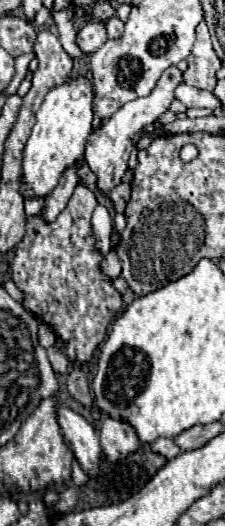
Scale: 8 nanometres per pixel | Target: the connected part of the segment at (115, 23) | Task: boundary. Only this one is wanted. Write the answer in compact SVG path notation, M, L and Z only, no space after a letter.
M112 16L112 18L106 22L106 30L108 30L108 36L110 36L112 40L118 40L118 38L122 36L122 28L124 28L124 24L122 24L120 18L116 18L116 16Z

